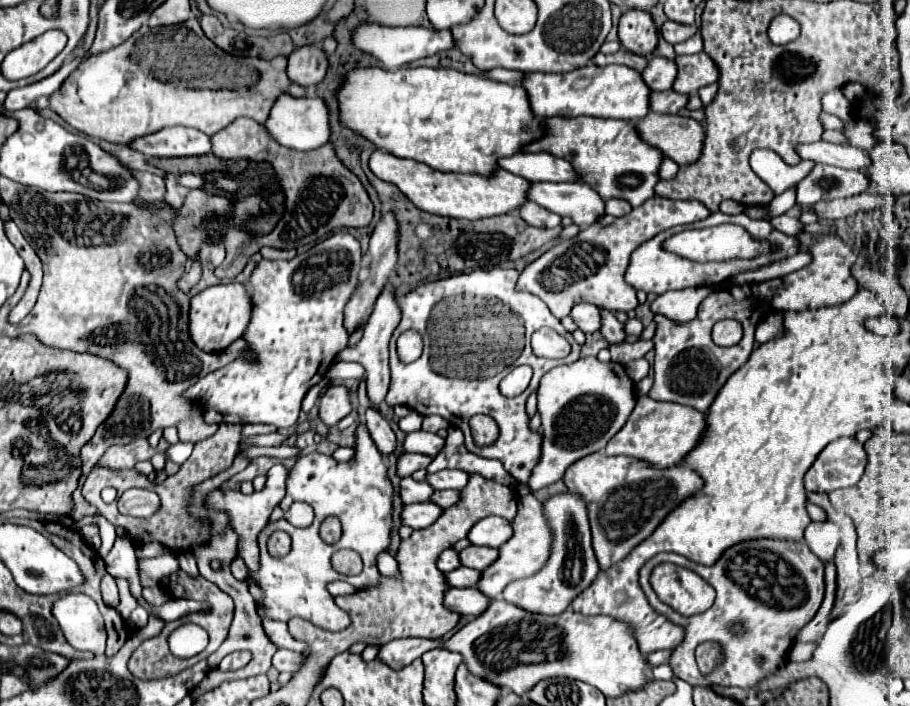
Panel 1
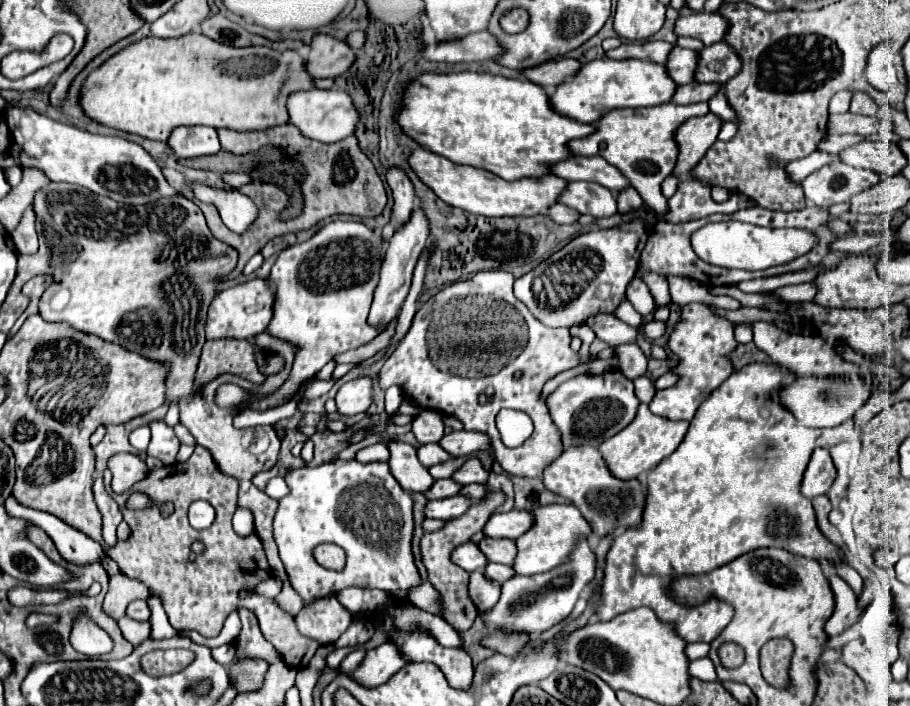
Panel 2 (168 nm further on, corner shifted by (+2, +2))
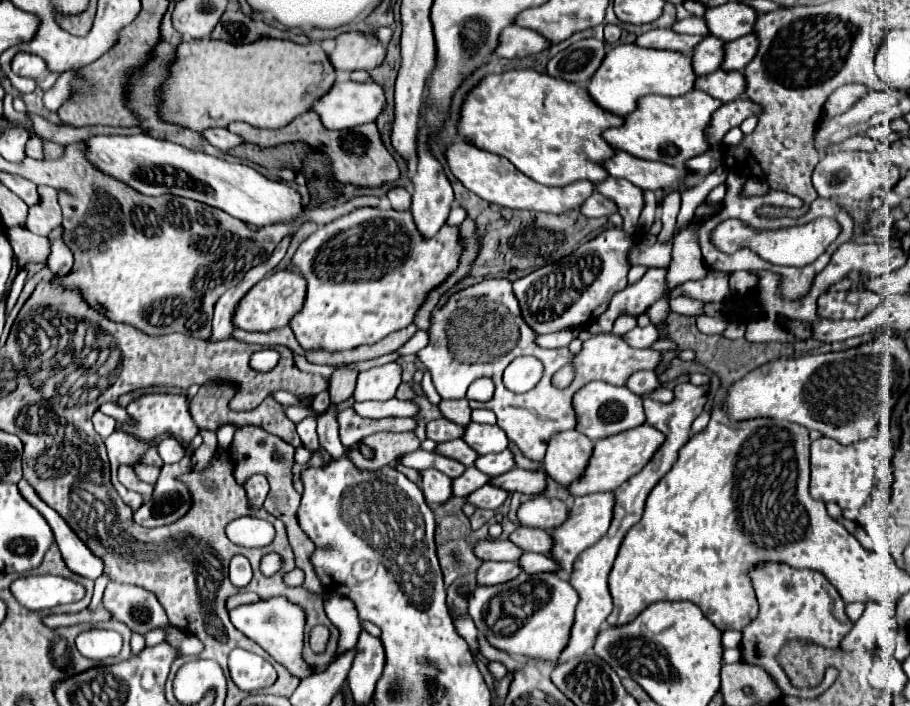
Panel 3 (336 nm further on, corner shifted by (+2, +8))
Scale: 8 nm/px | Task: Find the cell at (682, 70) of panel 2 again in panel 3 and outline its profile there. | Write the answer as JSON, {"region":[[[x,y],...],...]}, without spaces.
{"region":[[[706,36],[690,54],[690,60],[692,60],[692,68],[698,76],[704,76],[704,74],[710,74],[714,70],[718,70],[720,62],[722,62],[722,40],[718,38],[712,38],[712,36]]]}

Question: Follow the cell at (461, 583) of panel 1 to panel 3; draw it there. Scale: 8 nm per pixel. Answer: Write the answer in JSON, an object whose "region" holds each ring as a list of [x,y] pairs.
{"region":[[[524,552],[516,562],[518,562],[518,566],[520,566],[526,574],[558,572],[558,570],[560,570],[560,568],[556,566],[556,562],[552,562],[552,558],[546,558],[546,554],[532,554],[532,552]]]}

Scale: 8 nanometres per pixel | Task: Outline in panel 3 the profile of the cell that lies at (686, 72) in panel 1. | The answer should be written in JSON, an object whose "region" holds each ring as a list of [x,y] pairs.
{"region":[[[746,34],[740,36],[732,42],[724,44],[724,60],[720,64],[720,70],[744,70],[744,66],[748,64],[748,60],[754,58],[756,54],[756,36],[754,34]]]}

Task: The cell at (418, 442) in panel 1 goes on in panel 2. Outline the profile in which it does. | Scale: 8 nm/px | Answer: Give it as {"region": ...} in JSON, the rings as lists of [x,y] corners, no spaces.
{"region":[[[460,430],[460,432],[450,432],[440,440],[442,448],[448,448],[452,456],[470,456],[474,452],[486,452],[494,458],[490,438],[482,432],[472,432],[472,430]]]}

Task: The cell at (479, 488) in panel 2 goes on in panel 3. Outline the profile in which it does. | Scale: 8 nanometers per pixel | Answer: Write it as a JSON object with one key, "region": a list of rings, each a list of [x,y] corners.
{"region":[[[514,468],[510,470],[508,474],[500,474],[500,476],[494,476],[490,478],[492,486],[498,486],[506,492],[526,492],[526,494],[534,494],[534,492],[540,492],[544,490],[546,486],[546,474],[540,472],[540,470],[520,470],[520,468]]]}

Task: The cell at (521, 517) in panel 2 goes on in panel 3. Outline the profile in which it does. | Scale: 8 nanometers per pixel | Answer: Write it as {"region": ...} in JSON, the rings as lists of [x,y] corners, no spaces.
{"region":[[[536,496],[536,498],[520,504],[516,516],[518,516],[520,526],[550,530],[552,526],[556,526],[564,520],[566,510],[568,510],[568,506],[562,500]]]}

